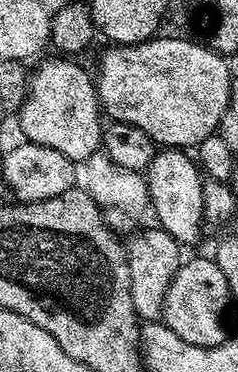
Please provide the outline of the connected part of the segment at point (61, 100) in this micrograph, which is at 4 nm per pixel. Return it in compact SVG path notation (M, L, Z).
M42 59L29 78L29 93L19 113L21 132L26 141L39 146L51 146L68 160L85 160L102 147L103 113L97 100L97 86L92 75L80 68L74 59Z

